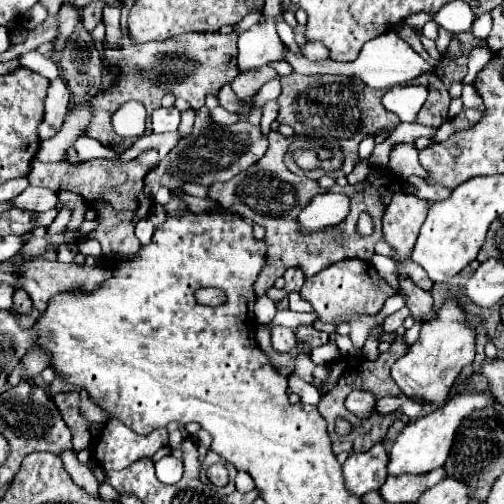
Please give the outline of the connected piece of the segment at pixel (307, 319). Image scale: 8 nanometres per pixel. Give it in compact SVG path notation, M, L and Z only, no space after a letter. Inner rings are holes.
M288 309L278 311L272 322L265 327L271 330L276 325L283 325L294 330L303 324L313 324L316 320L318 316L314 310L309 313L299 313Z

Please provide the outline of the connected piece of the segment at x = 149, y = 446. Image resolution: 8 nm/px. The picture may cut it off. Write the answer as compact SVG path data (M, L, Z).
M107 420L101 436L93 446L93 458L101 464L103 470L123 470L141 458L151 458L159 448L167 446L167 442L167 428L139 436L119 420Z

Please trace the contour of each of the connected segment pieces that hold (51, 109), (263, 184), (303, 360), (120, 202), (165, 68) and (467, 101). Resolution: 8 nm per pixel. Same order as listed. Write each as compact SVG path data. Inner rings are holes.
M63 78L53 80L45 100L45 118L39 126L39 138L51 138L61 130L67 116L69 102L71 102L71 92L65 80Z
M271 132L269 134L269 148L265 152L265 156L251 166L247 172L239 174L239 178L231 178L225 184L213 184L209 188L209 196L213 200L217 200L225 210L229 212L237 212L241 214L245 220L255 220L259 216L259 224L265 228L265 242L267 242L267 264L263 266L263 270L259 272L259 278L255 282L255 296L263 296L265 290L269 286L273 286L273 282L283 276L283 270L295 266L301 268L305 278L315 276L319 270L343 260L343 258L359 258L365 262L371 262L371 256L375 254L375 244L379 240L383 240L383 230L381 230L381 220L383 220L383 210L387 208L387 194L385 190L379 186L377 180L393 180L391 174L385 174L383 170L371 170L367 180L359 182L357 186L345 186L339 188L337 192L345 192L351 198L351 212L345 218L345 222L341 222L335 228L325 228L323 232L305 236L305 238L297 238L297 214L299 210L319 192L323 192L323 188L319 186L317 180L305 178L305 176L297 176L291 170L287 170L283 158L289 152L294 136L287 138L279 132ZM361 212L371 212L373 220L375 220L375 234L369 238L363 238L355 232L355 224Z
M299 352L297 358L295 358L295 370L293 370L293 376L305 380L305 382L311 382L313 380L313 368L315 368L315 362L309 358L307 352Z
M147 150L129 162L95 158L81 162L79 166L71 166L69 162L43 164L35 158L35 162L31 162L27 180L31 186L45 186L53 192L69 190L83 196L83 200L97 212L97 222L99 222L97 228L89 234L89 240L97 240L101 244L103 256L111 260L113 258L127 260L133 258L141 248L141 242L135 236L135 224L141 216L139 200L143 198L143 178L157 162L159 162L157 150Z
M129 34L123 36L121 46L119 48L111 48L107 46L107 42L103 42L105 46L105 60L117 70L111 76L103 76L103 86L101 86L101 94L95 94L95 98L91 98L93 102L93 110L95 110L95 118L85 128L80 136L87 135L95 140L99 140L103 146L107 148L115 148L123 142L123 138L113 130L111 126L111 116L115 114L115 110L119 106L123 106L129 100L139 100L143 102L143 106L147 108L147 130L149 128L149 116L155 108L161 106L161 98L165 92L173 92L175 96L185 98L191 108L199 110L205 104L205 96L209 92L219 92L219 88L225 82L231 82L239 70L237 70L237 62L235 62L235 42L237 42L237 34L183 34L179 38L169 38L165 42L151 42L149 44L135 44Z
M469 82L469 84L463 84L463 104L465 104L465 108L475 108L475 110L479 110L481 112L481 116L485 114L485 106L483 106L483 100L479 98L479 94L477 94L477 90L473 88L473 84Z

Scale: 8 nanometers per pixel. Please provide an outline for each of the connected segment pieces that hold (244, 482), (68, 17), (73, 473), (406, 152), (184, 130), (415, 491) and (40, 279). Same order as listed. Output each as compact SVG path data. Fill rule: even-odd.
M239 472L237 478L235 478L235 486L239 492L251 492L255 488L253 484L253 478L247 474L247 472Z
M65 4L65 6L59 10L59 24L61 24L61 28L59 28L59 36L57 36L55 48L57 48L57 50L63 50L65 40L69 38L69 34L73 32L73 28L75 28L75 24L77 24L77 10L75 10L73 6L67 6L67 4Z
M63 452L63 454L61 454L61 460L63 460L63 464L65 464L65 470L69 472L69 476L73 478L73 482L75 482L77 486L89 490L89 494L93 494L93 496L99 496L99 482L97 482L97 478L95 478L95 474L91 472L89 466L83 466L83 464L77 460L75 452Z
M397 144L391 150L389 170L401 178L409 178L409 176L427 178L425 168L419 164L419 150L413 144Z
M187 110L181 114L181 126L179 126L179 134L187 136L193 128L193 120L195 120L195 110Z
M443 466L439 470L431 470L431 474L389 476L379 492L387 502L415 502L415 498L421 498L425 490L443 478L447 478L447 470L443 470Z
M33 258L33 260L25 260L19 266L19 274L23 276L23 290L27 290L27 294L33 300L33 306L43 314L47 310L49 300L55 294L63 294L63 292L85 292L89 294L91 290L97 290L101 286L103 280L113 276L111 268L99 268L99 266L87 266L87 264L61 264L61 262L49 262L45 258Z

